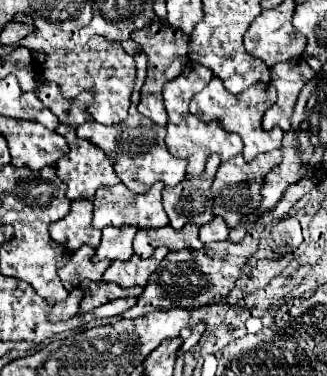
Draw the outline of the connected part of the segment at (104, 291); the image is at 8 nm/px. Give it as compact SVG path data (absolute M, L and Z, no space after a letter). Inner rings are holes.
M84 281L80 287L88 287L84 295L92 295L92 309L100 307L112 299L126 297L126 289L116 287L116 283L104 283L104 281Z

